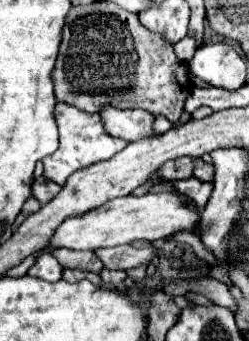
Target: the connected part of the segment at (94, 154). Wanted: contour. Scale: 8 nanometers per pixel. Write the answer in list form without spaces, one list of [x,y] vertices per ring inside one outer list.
[[[57,103],[57,109],[55,109],[55,119],[59,123],[59,149],[45,157],[43,159],[43,165],[45,165],[45,177],[49,181],[55,181],[59,185],[63,185],[67,181],[67,177],[87,165],[93,165],[93,163],[99,163],[99,161],[107,161],[111,159],[111,155],[119,153],[127,141],[123,139],[117,139],[117,137],[111,137],[105,129],[103,129],[103,121],[101,117],[95,113],[85,113],[85,111],[79,111],[71,105],[65,105],[65,103]]]

